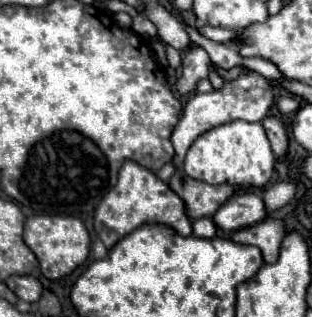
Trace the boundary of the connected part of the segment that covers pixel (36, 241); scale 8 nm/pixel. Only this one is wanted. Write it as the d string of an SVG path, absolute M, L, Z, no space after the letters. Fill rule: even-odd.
M33 215L25 221L25 245L37 255L41 273L47 279L61 279L85 263L89 255L89 233L81 219L71 215Z

